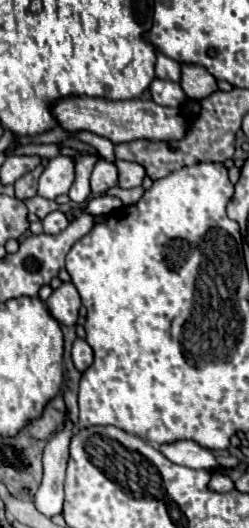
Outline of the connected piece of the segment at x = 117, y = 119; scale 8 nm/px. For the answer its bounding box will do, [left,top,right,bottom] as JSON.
[50,96,186,144]

